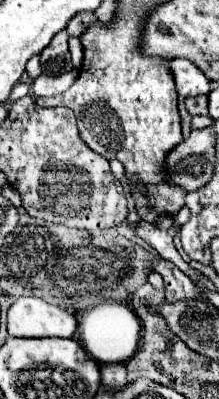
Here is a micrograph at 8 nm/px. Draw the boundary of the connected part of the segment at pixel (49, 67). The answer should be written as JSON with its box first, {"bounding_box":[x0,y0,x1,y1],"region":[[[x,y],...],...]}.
{"bounding_box":[40,30,74,76],"region":[[[62,30],[52,38],[50,46],[44,48],[40,58],[42,58],[42,70],[46,76],[60,76],[74,68],[68,52],[68,38],[70,38],[68,32]]]}

